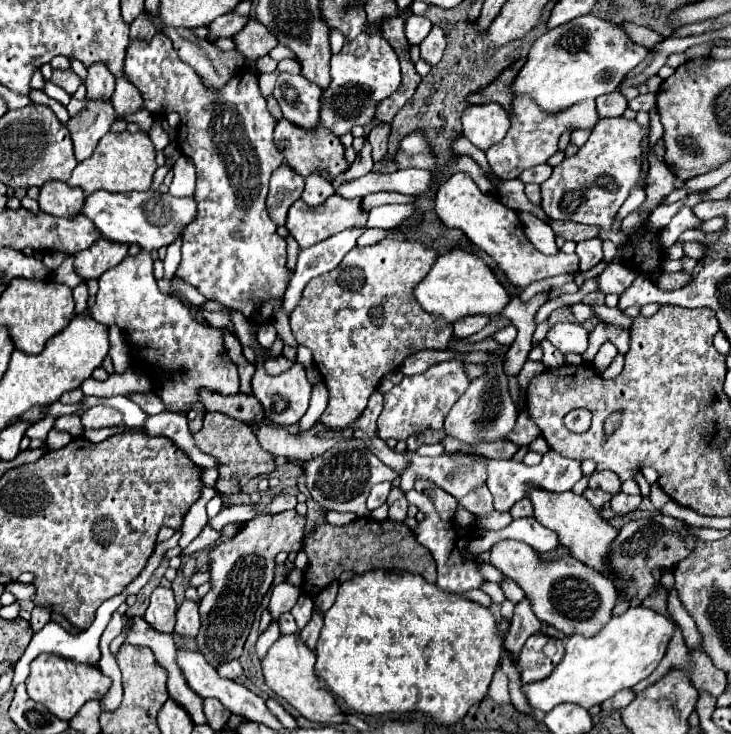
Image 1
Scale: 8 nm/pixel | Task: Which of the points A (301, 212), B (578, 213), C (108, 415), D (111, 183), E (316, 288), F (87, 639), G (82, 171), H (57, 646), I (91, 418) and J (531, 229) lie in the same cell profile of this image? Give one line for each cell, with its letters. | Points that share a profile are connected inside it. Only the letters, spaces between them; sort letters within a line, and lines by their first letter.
A
B
C I
D G
E
F H
J

